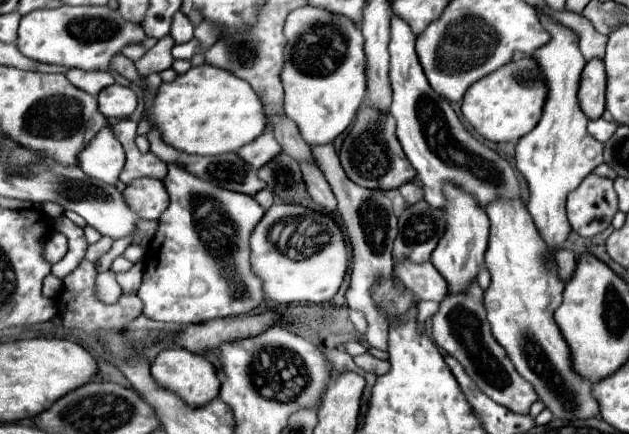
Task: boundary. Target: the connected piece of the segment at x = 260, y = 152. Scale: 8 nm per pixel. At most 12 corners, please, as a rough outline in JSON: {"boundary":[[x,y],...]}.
{"boundary":[[271,131],[239,149],[245,161],[261,169],[281,153]]}

